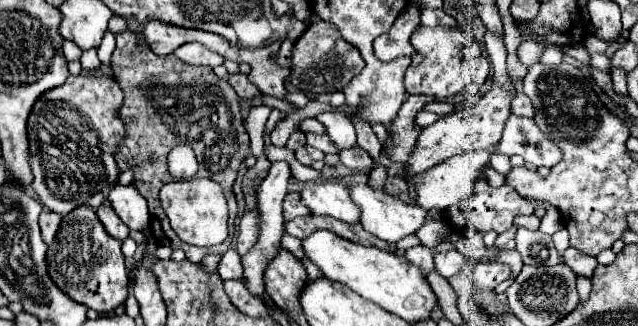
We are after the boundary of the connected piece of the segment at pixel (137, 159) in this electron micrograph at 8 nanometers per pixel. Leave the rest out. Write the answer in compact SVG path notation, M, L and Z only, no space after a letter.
M128 30L116 34L112 74L124 92L120 120L124 122L126 134L116 154L120 172L128 170L128 166L134 168L132 182L136 190L140 190L140 194L148 200L150 216L154 216L154 220L160 220L160 228L164 236L170 240L172 248L182 248L190 262L200 262L204 254L224 255L231 247L235 235L234 220L238 209L231 191L225 192L230 209L229 235L223 243L209 248L194 248L178 240L176 232L170 228L170 224L166 224L166 214L160 206L158 192L164 184L174 180L168 172L166 156L178 144L190 144L190 148L194 150L198 160L198 176L214 178L220 182L224 182L226 178L236 178L238 168L242 166L250 148L250 138L242 124L238 94L226 80L218 78L208 66L192 66L178 60L176 56L160 58L152 50L140 48L136 44L136 34Z

